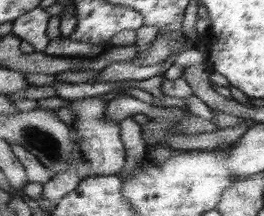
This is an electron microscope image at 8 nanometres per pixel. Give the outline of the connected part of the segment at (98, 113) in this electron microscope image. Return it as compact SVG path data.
M84 97L80 99L69 99L69 108L75 112L74 126L80 131L78 134L82 139L80 144L84 151L85 159L88 160L95 176L117 175L127 160L127 150L121 140L121 126L117 123L106 122L108 101L101 97Z

